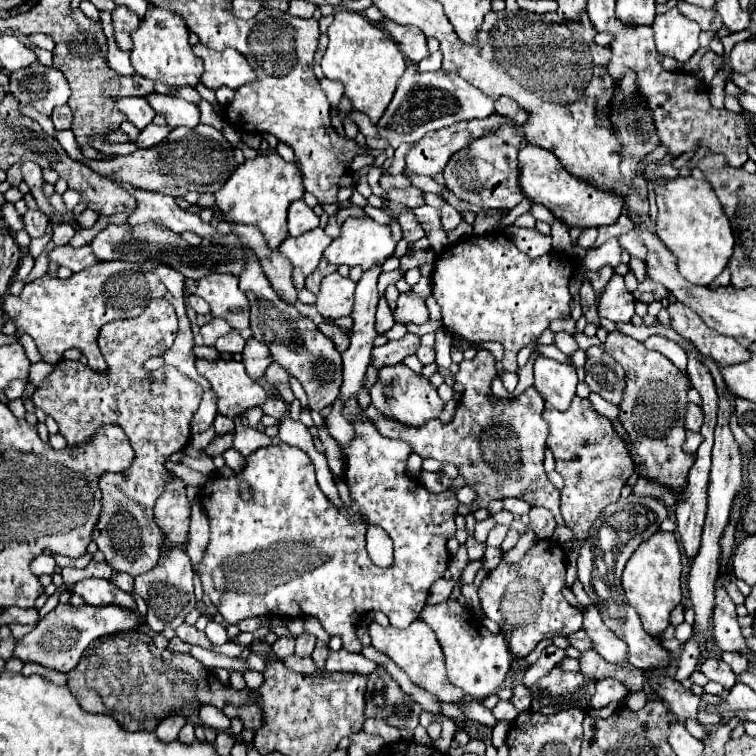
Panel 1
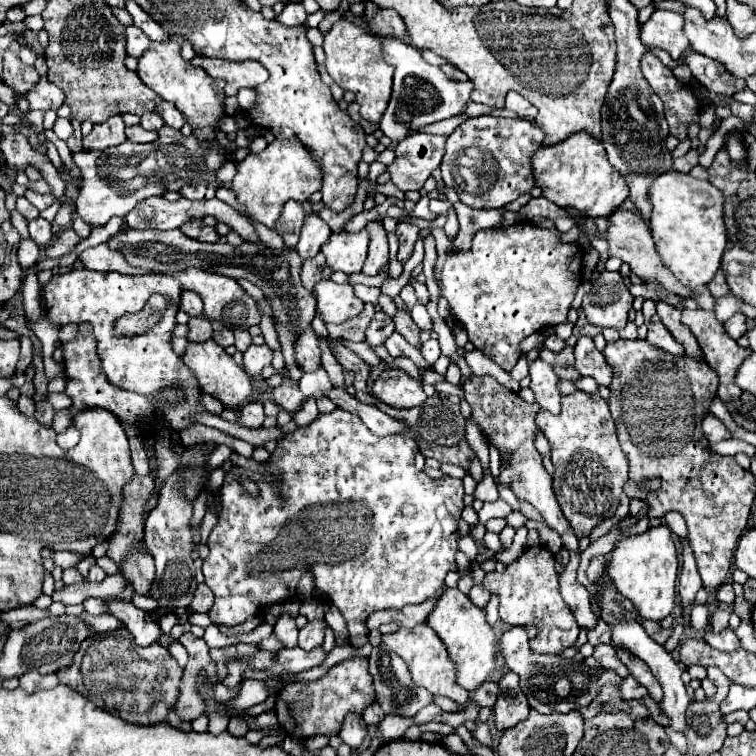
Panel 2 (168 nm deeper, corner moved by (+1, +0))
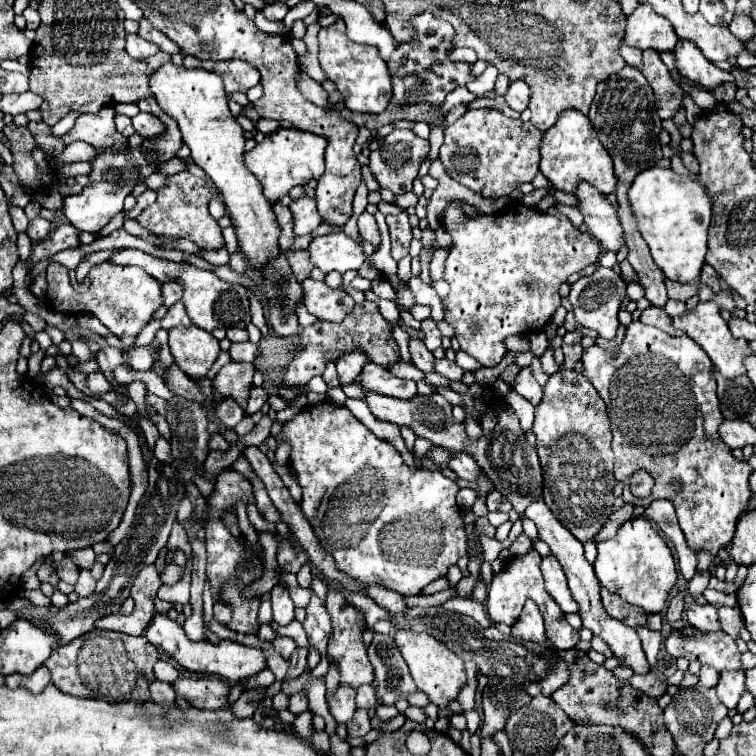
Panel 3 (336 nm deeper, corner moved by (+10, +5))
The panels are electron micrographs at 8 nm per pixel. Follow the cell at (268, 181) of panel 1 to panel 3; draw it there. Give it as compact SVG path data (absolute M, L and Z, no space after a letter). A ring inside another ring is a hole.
M279 128L277 132L267 134L265 140L259 142L251 152L247 152L243 162L253 172L253 176L261 182L265 198L271 204L275 204L279 198L287 196L293 186L307 184L309 180L317 180L323 174L325 146L327 142L321 136L301 132L295 128Z

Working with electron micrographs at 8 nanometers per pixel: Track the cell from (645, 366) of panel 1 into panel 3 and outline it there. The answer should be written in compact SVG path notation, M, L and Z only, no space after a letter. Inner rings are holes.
M631 322L625 340L619 348L607 350L597 344L585 348L583 368L587 380L595 386L595 390L607 404L607 414L611 418L613 432L615 480L623 484L621 498L633 506L643 508L647 508L653 500L659 498L671 500L677 510L679 526L689 542L689 548L695 550L695 554L705 550L717 558L719 550L731 542L735 534L735 524L749 504L749 476L753 470L749 464L735 460L731 450L723 442L719 442L717 426L723 422L723 416L719 412L719 400L715 394L715 374L709 356L689 336L675 338L661 332L659 328L645 326L641 322ZM639 468L649 470L655 478L655 486L649 498L635 498L629 492L629 476ZM675 482L679 482L679 488L673 486Z

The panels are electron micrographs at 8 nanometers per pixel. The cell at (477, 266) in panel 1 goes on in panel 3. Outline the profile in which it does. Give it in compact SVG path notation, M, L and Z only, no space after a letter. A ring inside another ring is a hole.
M449 202L443 212L443 226L455 242L445 260L443 274L451 286L449 296L443 300L445 320L453 326L461 350L473 356L481 366L497 366L503 360L507 352L503 340L507 336L539 332L561 306L559 286L567 282L571 274L581 272L581 268L589 264L595 264L601 254L601 246L595 244L587 232L583 234L577 228L573 230L573 224L565 216L549 216L529 208L531 206L517 202L503 214L481 214L477 218L467 218Z

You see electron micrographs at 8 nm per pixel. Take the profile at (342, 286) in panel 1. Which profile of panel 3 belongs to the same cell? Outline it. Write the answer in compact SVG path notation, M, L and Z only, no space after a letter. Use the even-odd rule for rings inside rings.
M307 278L301 286L305 308L319 320L343 322L355 308L355 300L343 288L329 288L325 282L313 278Z

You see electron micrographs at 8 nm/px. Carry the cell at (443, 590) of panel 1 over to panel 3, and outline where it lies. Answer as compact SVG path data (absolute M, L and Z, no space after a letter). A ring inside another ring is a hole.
M373 586L373 588L369 590L369 596L377 602L379 608L389 610L389 612L401 612L401 610L407 608L403 596L399 596L397 592L391 592L391 590L387 590L387 588Z

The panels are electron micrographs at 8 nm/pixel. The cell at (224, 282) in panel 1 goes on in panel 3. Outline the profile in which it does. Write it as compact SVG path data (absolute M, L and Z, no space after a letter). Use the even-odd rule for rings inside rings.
M123 248L117 250L109 262L113 264L121 264L121 266L139 266L143 268L147 274L151 274L155 280L169 282L181 282L185 292L183 292L183 304L187 308L189 318L193 320L193 324L197 324L199 328L211 332L213 328L231 328L231 326L239 326L245 328L251 322L251 312L249 312L249 300L245 296L245 288L241 284L229 284L219 280L213 272L207 270L199 270L187 262L169 262L169 260L161 260L155 256L149 256L141 250L133 250L133 248Z

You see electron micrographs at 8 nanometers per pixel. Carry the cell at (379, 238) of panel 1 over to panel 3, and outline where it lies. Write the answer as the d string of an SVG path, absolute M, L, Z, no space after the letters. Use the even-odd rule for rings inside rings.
M331 232L313 238L309 244L309 254L311 262L325 274L331 270L341 274L347 270L357 270L365 262L363 246L345 232Z

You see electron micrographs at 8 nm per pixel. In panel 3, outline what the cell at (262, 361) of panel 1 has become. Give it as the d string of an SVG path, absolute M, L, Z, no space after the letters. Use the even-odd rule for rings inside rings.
M251 342L245 344L233 344L229 350L233 362L255 362L257 358L257 346Z

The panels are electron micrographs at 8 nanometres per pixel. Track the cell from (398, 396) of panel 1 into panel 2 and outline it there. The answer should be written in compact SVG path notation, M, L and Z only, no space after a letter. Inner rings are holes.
M400 369L382 371L372 385L372 393L378 395L378 399L382 399L384 403L398 409L418 407L426 401L422 385Z

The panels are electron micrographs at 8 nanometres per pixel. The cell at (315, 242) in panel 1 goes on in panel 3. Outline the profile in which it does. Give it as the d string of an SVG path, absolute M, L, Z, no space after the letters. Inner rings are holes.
M303 196L299 200L293 200L289 208L293 212L295 234L297 236L307 236L307 234L311 234L321 224L321 216L317 212L317 206L315 206L313 198Z

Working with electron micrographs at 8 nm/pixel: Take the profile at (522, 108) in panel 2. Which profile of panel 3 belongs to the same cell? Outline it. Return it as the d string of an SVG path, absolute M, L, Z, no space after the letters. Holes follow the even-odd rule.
M517 80L517 82L511 82L509 90L505 92L505 102L517 110L517 112L523 112L529 104L529 86L523 82L523 80Z

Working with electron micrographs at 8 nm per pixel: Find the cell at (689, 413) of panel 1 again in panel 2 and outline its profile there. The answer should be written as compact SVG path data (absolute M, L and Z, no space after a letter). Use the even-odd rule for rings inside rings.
M708 415L708 417L704 419L702 429L704 429L706 439L708 439L710 443L718 443L718 441L722 441L722 439L730 439L730 437L732 437L732 433L726 429L726 425L724 425L720 419L716 419L714 415Z

